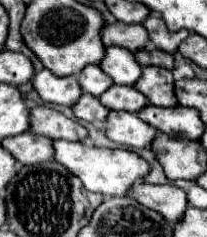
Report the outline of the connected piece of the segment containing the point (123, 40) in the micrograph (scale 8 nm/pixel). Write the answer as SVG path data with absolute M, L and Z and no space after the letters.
M113 23L113 25L105 25L103 27L103 45L111 47L127 47L129 51L141 51L147 47L149 43L149 35L145 31L143 25L127 25L127 23Z

